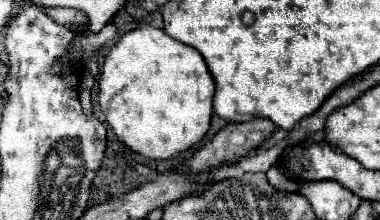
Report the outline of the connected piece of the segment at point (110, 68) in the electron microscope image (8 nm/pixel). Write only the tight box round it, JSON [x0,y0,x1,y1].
[98,27,214,159]

